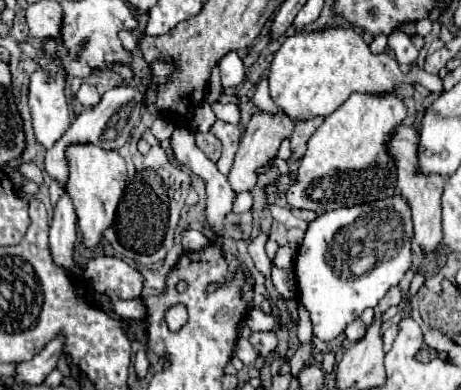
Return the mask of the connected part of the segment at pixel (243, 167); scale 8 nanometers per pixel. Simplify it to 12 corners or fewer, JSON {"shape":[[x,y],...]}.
{"shape":[[259,111],[235,153],[229,183],[251,191],[255,169],[293,131],[287,113]]}

